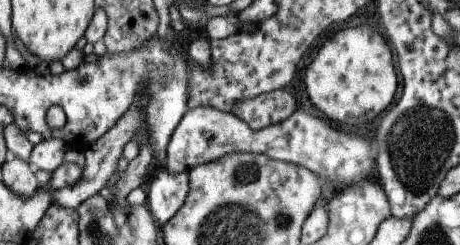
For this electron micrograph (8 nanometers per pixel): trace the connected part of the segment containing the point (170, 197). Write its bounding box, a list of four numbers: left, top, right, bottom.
[144,170,188,226]

